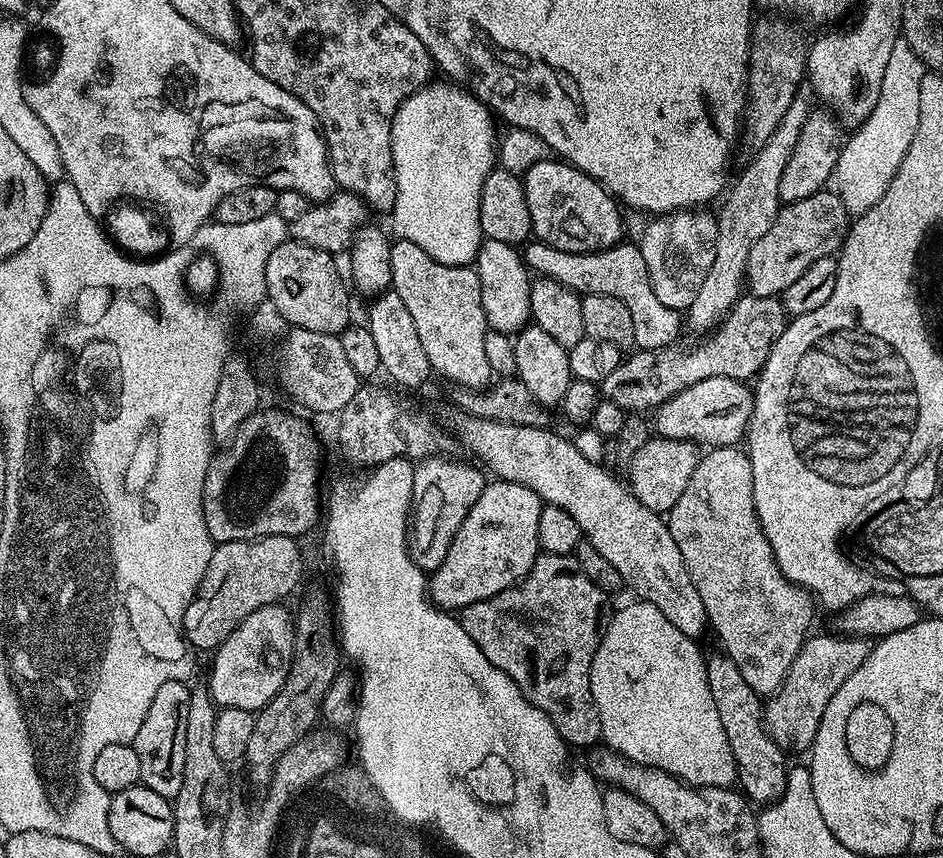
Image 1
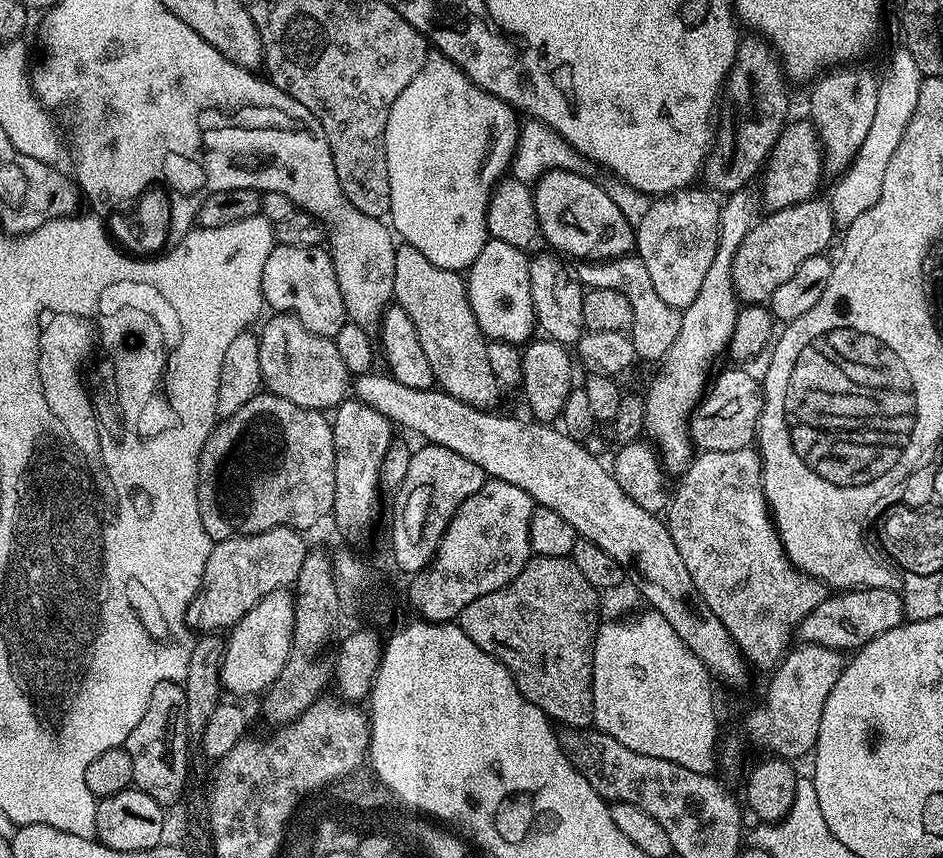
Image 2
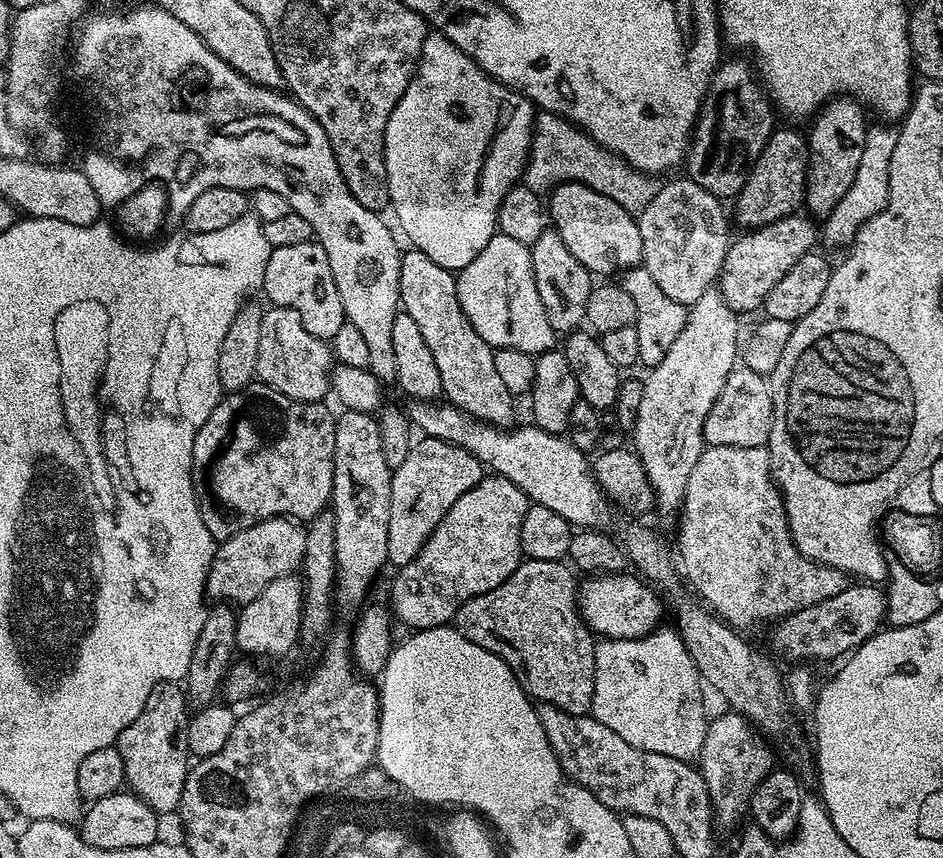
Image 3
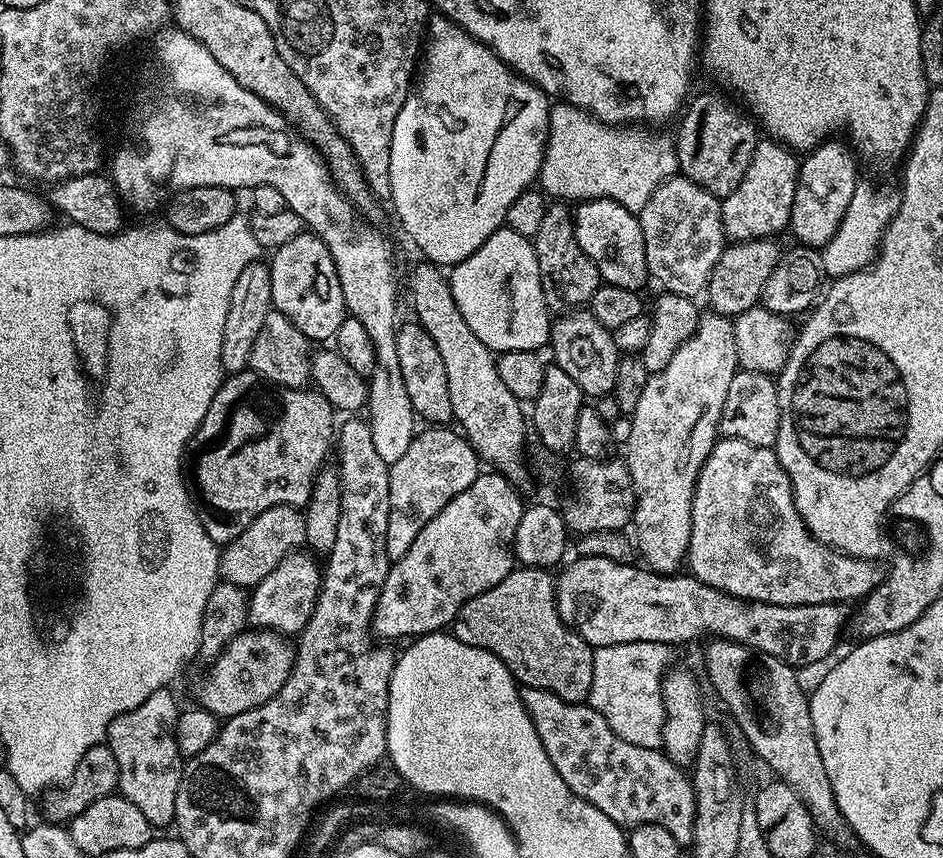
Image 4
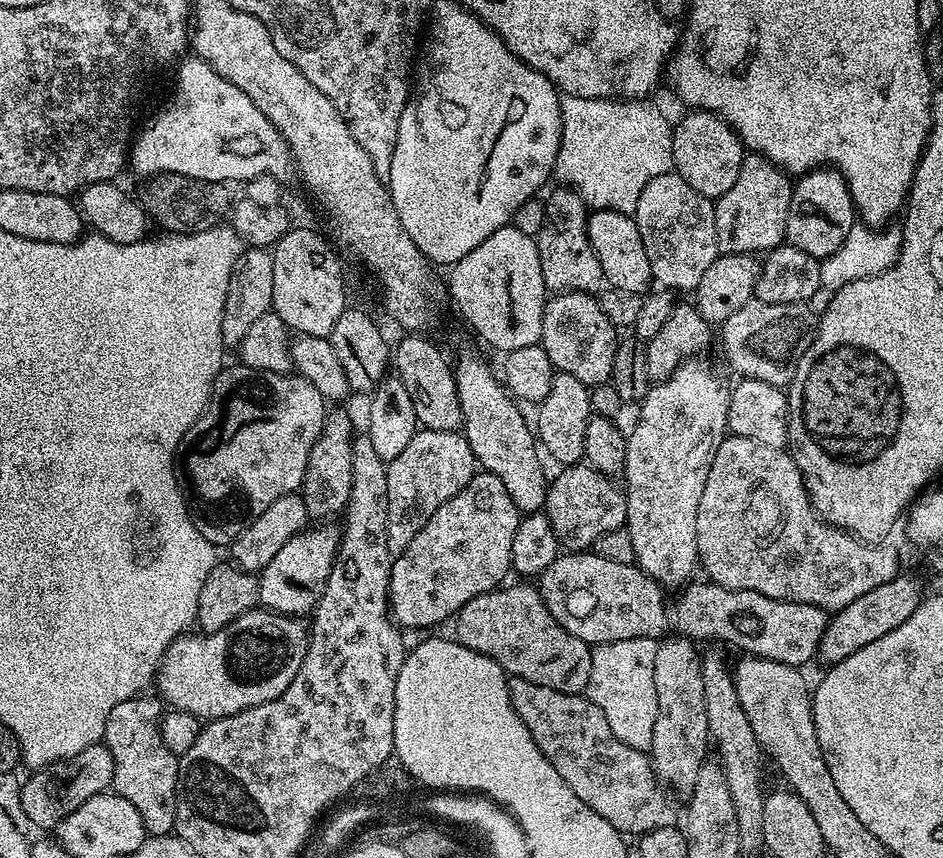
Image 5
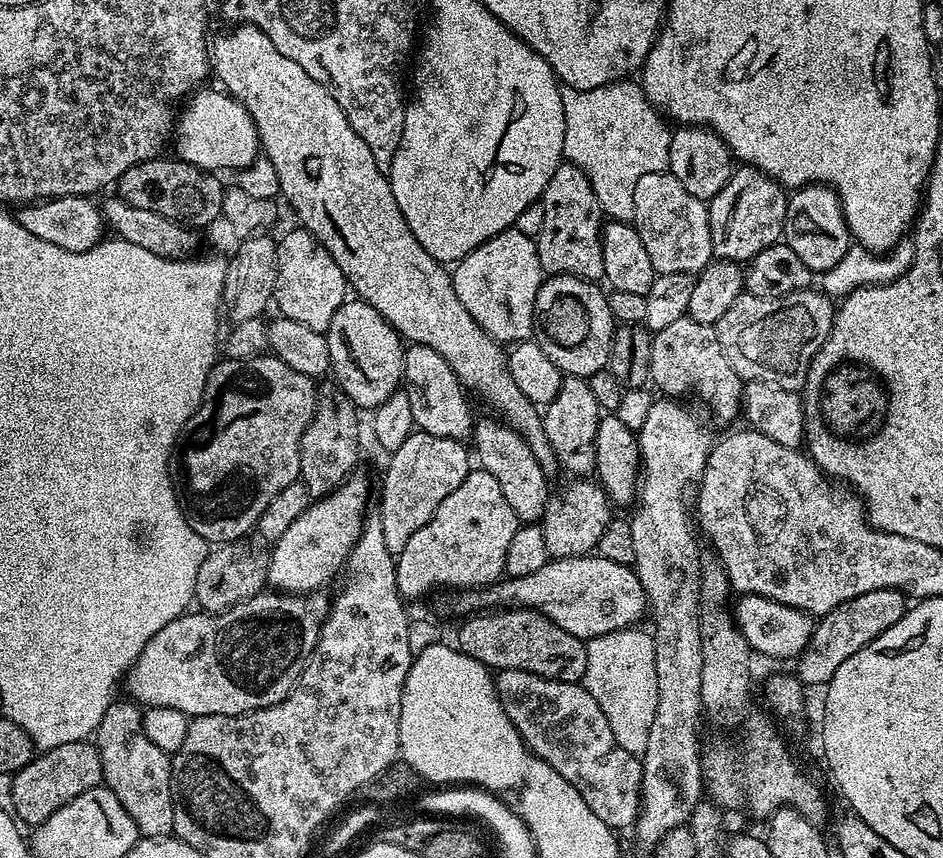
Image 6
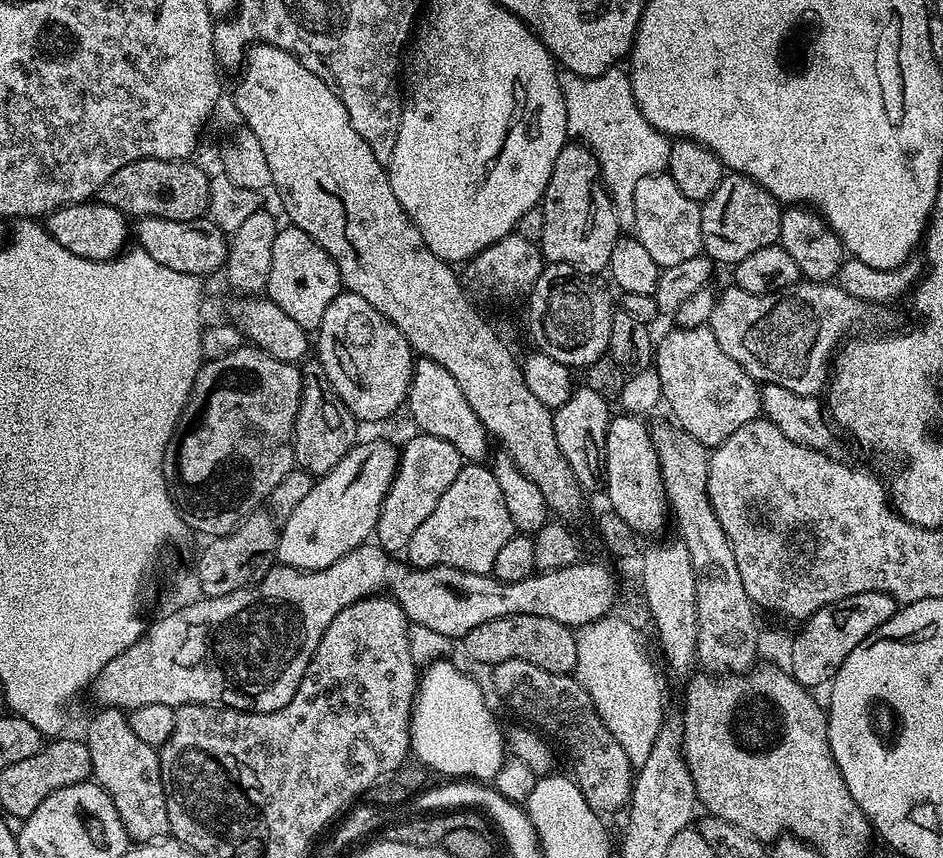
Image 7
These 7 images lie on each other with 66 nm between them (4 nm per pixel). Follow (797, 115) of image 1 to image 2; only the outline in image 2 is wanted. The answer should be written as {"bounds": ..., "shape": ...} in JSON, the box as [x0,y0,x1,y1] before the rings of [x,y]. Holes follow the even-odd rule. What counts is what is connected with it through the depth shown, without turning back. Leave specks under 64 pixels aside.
{"bounds":[643,187,762,474],"shape":[[[751,187],[727,193],[725,200],[728,201],[719,205],[718,244],[714,260],[706,271],[697,298],[681,311],[678,338],[674,338],[674,342],[668,347],[668,355],[659,365],[660,373],[653,378],[648,394],[643,397],[644,427],[647,435],[652,435],[651,443],[668,474],[682,474],[694,459],[694,445],[688,436],[686,421],[706,391],[710,373],[713,371],[712,360],[718,359],[720,352],[722,356],[732,337],[741,309],[732,285],[734,254],[738,254],[738,246],[742,246],[742,238],[746,238],[746,234],[750,234],[750,230],[754,230],[754,226],[762,218],[759,195]]]}

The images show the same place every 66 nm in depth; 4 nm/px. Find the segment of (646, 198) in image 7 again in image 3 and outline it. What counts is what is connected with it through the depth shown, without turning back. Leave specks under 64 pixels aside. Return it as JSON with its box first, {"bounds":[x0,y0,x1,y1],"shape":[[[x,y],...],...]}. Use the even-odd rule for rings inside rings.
{"bounds":[637,178,730,306],"shape":[[[681,178],[666,185],[662,184],[638,214],[637,224],[642,237],[642,266],[650,272],[662,292],[679,304],[691,306],[719,279],[730,243],[728,220],[721,204],[723,203],[719,197],[702,189],[693,180]]]}

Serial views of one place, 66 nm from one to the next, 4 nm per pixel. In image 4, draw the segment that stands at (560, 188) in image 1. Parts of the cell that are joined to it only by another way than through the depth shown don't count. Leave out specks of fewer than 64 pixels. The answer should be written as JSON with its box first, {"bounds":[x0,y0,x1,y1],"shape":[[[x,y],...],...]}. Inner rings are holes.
{"bounds":[572,200,649,290],"shape":[[[581,200],[572,212],[572,229],[578,246],[582,246],[582,254],[598,266],[603,283],[633,290],[643,289],[643,284],[649,283],[646,241],[637,213],[618,206],[613,200]]]}

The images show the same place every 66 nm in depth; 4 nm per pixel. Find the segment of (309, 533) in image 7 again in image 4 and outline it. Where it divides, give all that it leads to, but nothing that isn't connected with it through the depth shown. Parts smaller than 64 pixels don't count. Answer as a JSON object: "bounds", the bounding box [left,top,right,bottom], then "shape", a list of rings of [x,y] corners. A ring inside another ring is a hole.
{"bounds":[248,550,322,638],"shape":[[[308,550],[293,551],[282,558],[278,566],[251,589],[248,598],[249,625],[260,630],[275,631],[289,638],[303,632],[316,608],[316,599],[320,597],[322,564],[315,559],[319,560]]]}

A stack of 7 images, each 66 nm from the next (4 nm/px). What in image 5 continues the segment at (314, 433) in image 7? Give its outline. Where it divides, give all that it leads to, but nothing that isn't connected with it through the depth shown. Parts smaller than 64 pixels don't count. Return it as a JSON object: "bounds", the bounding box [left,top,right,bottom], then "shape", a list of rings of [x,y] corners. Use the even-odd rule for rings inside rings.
{"bounds":[299,407,354,522],"shape":[[[342,407],[336,408],[327,413],[324,417],[324,425],[310,450],[310,458],[306,462],[306,474],[304,484],[299,490],[306,504],[309,517],[316,522],[324,522],[332,515],[343,513],[348,507],[350,498],[350,486],[354,478],[352,462],[352,420],[343,412]]]}

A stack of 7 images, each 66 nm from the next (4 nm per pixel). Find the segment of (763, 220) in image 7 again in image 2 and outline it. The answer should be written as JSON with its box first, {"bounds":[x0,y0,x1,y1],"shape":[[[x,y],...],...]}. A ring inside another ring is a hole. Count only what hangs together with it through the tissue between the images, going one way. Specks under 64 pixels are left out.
{"bounds":[758,119,825,212],"shape":[[[793,119],[785,123],[772,154],[762,168],[762,178],[758,195],[760,203],[768,212],[777,212],[786,206],[794,206],[798,202],[806,202],[817,195],[816,187],[820,184],[820,176],[825,175],[824,153],[820,146],[820,133],[811,119]]]}

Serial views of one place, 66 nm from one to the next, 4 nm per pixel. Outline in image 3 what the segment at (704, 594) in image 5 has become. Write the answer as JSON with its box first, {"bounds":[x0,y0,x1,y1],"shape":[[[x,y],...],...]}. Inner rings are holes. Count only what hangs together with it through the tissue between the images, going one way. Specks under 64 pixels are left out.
{"bounds":[576,574,888,662],"shape":[[[592,574],[581,579],[576,593],[576,607],[584,625],[597,637],[605,640],[633,640],[649,636],[661,627],[660,620],[666,616],[666,605],[659,592],[639,575]],[[852,582],[846,590],[842,590],[842,594],[834,594],[834,598],[826,598],[814,606],[806,606],[793,616],[781,616],[771,625],[771,651],[777,657],[785,656],[788,660],[796,660],[792,662],[839,661],[847,657],[858,646],[866,643],[873,634],[881,631],[885,623],[888,597],[883,587],[876,587],[880,586],[872,582]]]}

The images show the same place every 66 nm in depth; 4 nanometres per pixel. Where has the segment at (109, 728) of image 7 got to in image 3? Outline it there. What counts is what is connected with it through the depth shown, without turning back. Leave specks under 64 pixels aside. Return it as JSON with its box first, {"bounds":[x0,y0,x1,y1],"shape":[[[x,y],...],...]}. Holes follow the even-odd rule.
{"bounds":[114,680,190,814],"shape":[[[167,680],[146,698],[142,714],[120,732],[114,747],[124,759],[124,778],[132,795],[137,796],[157,814],[175,813],[180,807],[182,790],[188,777],[190,753],[188,750],[188,722],[190,705],[185,689],[179,683]]]}

